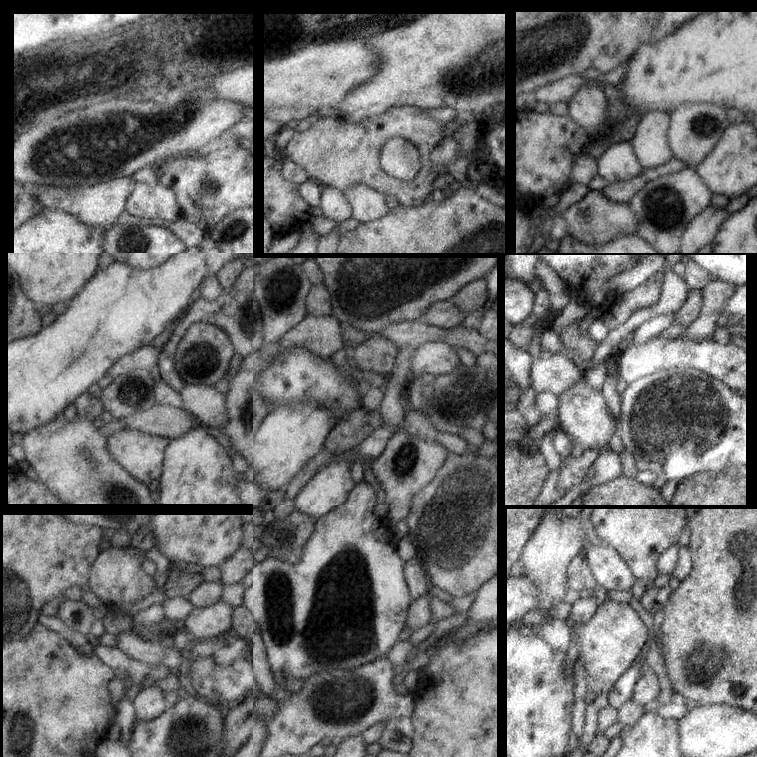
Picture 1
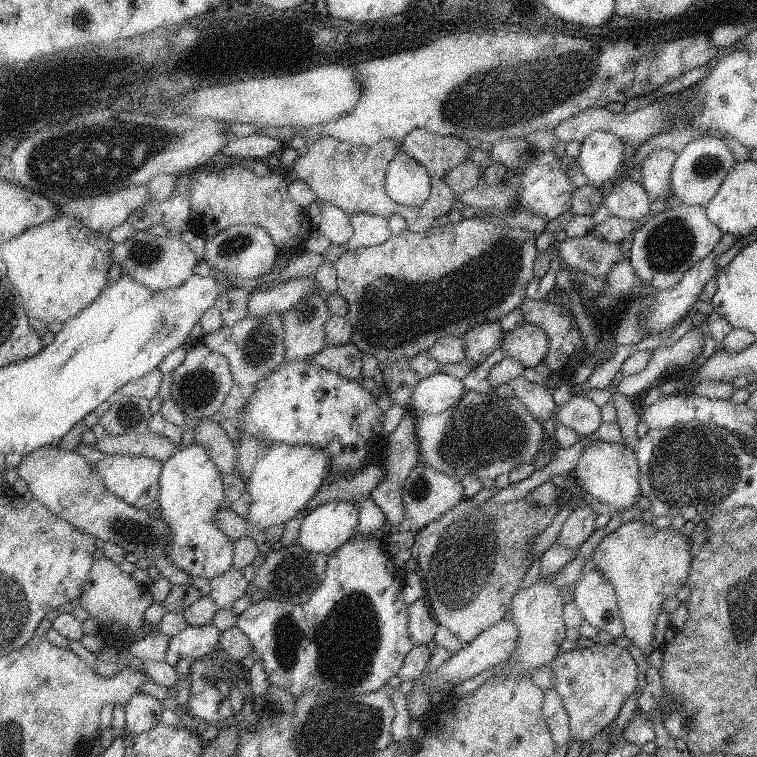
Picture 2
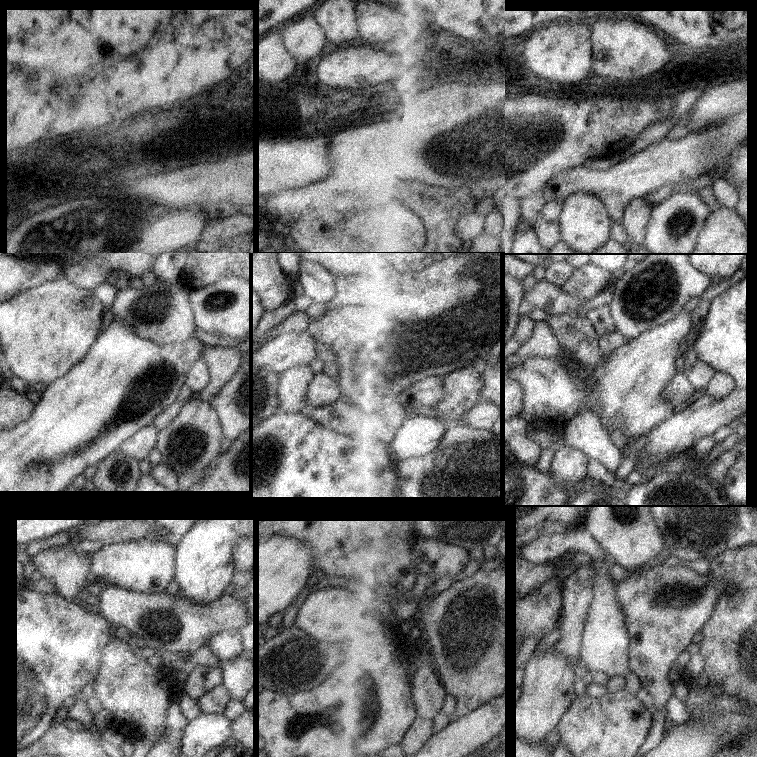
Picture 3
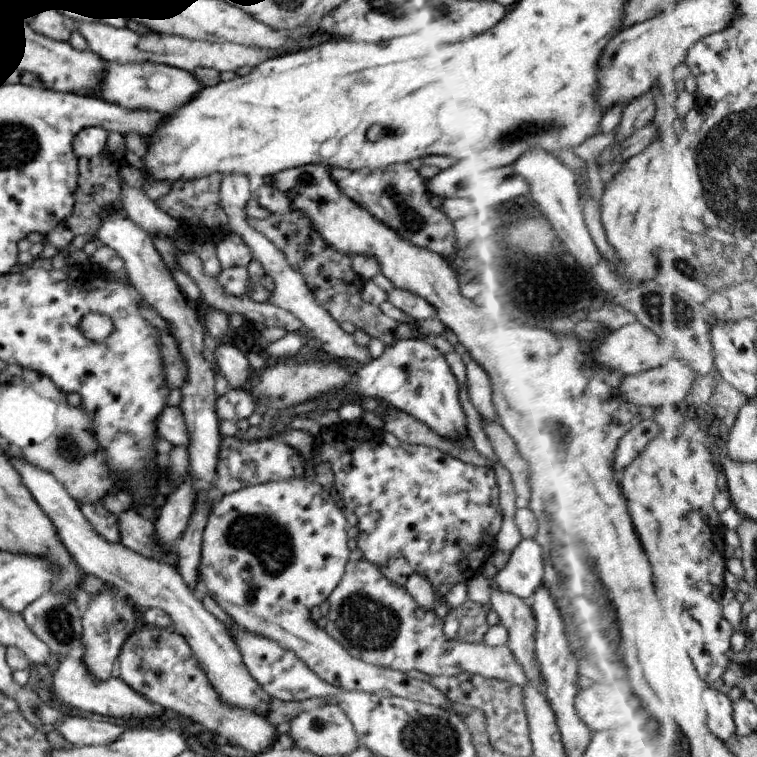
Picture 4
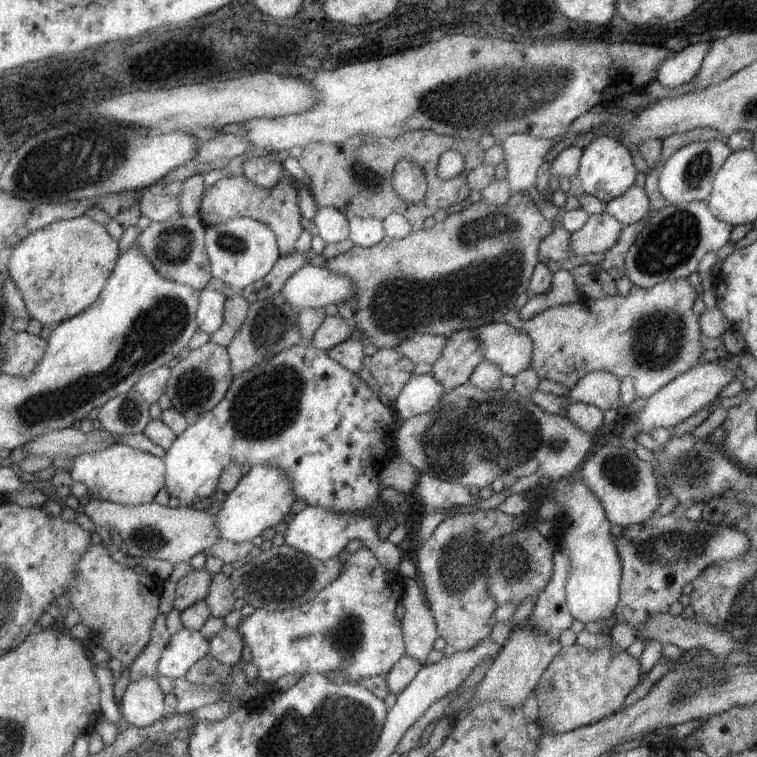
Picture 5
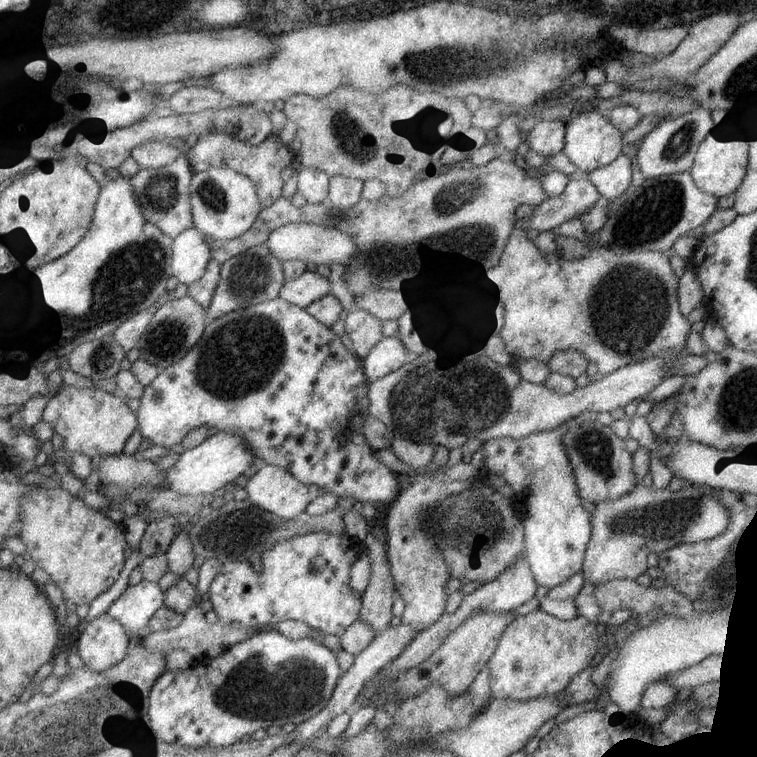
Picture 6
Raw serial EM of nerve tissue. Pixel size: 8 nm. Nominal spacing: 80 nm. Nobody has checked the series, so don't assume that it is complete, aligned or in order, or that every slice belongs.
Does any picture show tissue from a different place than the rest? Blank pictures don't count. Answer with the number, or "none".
4

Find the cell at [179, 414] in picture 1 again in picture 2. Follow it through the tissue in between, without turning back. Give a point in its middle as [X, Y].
[152, 445]

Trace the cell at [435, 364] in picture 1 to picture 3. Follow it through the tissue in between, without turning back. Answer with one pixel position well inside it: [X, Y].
[419, 436]

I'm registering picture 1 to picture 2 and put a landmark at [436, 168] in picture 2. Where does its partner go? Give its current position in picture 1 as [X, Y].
[427, 143]

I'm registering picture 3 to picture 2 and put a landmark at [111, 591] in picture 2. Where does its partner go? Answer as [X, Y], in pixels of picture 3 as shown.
[127, 680]

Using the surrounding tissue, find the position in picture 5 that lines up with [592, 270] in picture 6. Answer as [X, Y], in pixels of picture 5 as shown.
[615, 300]

